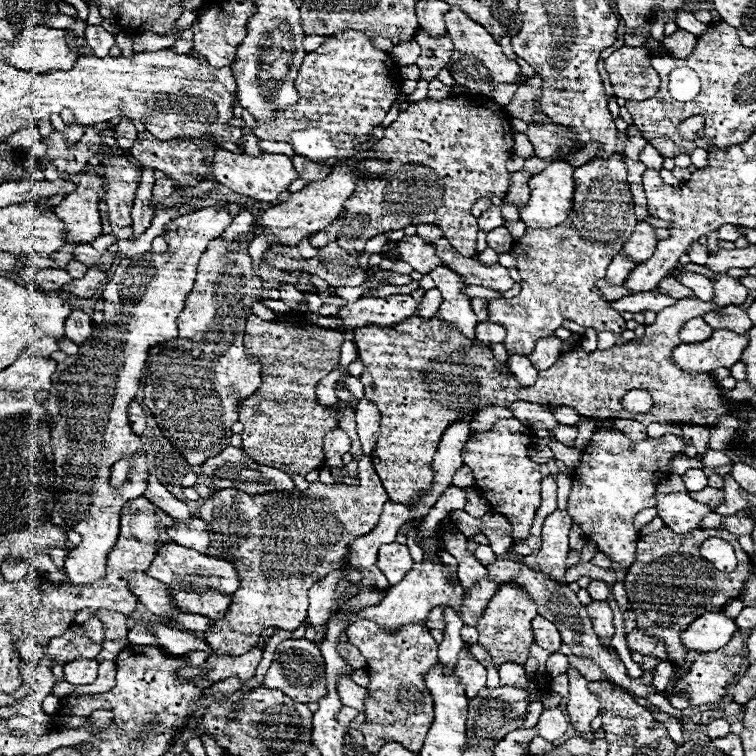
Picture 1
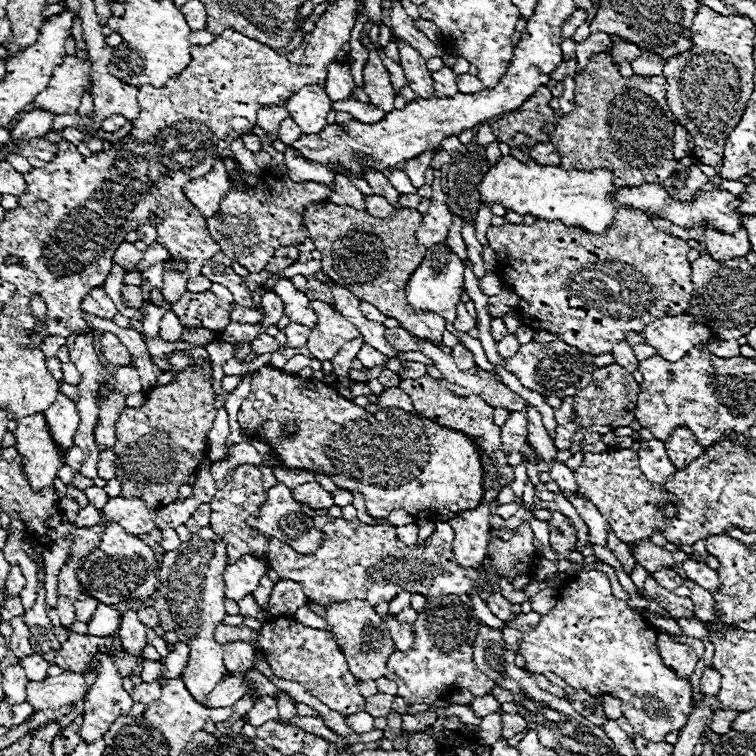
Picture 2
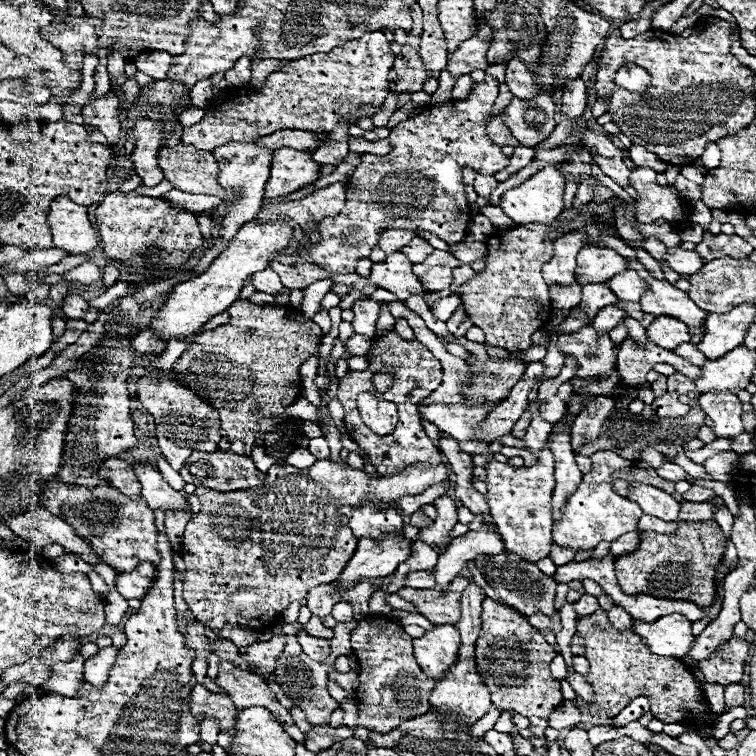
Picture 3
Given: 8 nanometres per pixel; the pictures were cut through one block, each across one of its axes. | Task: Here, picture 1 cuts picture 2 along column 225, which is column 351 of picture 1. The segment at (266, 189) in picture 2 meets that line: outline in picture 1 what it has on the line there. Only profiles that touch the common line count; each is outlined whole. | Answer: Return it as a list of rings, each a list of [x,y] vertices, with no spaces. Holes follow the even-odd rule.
[[[468,94],[468,96],[450,96],[444,100],[422,100],[410,104],[408,110],[400,112],[400,116],[386,128],[384,138],[380,138],[372,146],[370,158],[386,158],[388,170],[384,178],[374,178],[368,182],[360,182],[352,198],[344,204],[344,214],[336,218],[328,228],[312,234],[310,242],[316,248],[326,246],[328,242],[338,242],[346,252],[360,256],[364,252],[364,244],[368,238],[374,238],[382,230],[402,230],[410,224],[436,224],[442,228],[444,236],[450,244],[464,256],[476,254],[476,236],[478,222],[472,216],[470,208],[478,198],[498,196],[504,198],[510,186],[510,172],[506,170],[506,162],[512,158],[512,126],[504,110],[494,104],[488,96]]]

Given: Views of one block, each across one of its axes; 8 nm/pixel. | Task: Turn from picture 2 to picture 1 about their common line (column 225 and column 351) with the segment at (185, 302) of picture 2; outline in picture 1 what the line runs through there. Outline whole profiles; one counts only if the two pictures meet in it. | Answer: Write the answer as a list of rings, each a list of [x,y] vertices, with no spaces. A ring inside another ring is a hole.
[[[418,288],[410,294],[392,294],[388,298],[374,298],[362,296],[356,302],[342,306],[334,318],[342,320],[338,332],[346,332],[350,328],[364,328],[364,326],[394,326],[410,318],[424,296],[424,290]]]

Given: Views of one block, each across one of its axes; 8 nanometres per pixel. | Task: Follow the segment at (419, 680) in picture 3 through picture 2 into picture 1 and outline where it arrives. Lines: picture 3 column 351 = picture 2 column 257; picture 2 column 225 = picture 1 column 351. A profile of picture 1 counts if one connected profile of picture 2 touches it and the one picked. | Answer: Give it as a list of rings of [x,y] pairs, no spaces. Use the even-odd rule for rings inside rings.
[[[356,620],[346,630],[348,642],[354,644],[368,662],[368,698],[366,698],[366,720],[358,726],[364,734],[366,748],[376,754],[380,746],[388,742],[400,742],[412,752],[420,752],[422,742],[434,722],[434,702],[426,688],[424,676],[438,662],[438,644],[424,626],[404,626],[402,630],[388,634],[370,620]]]

